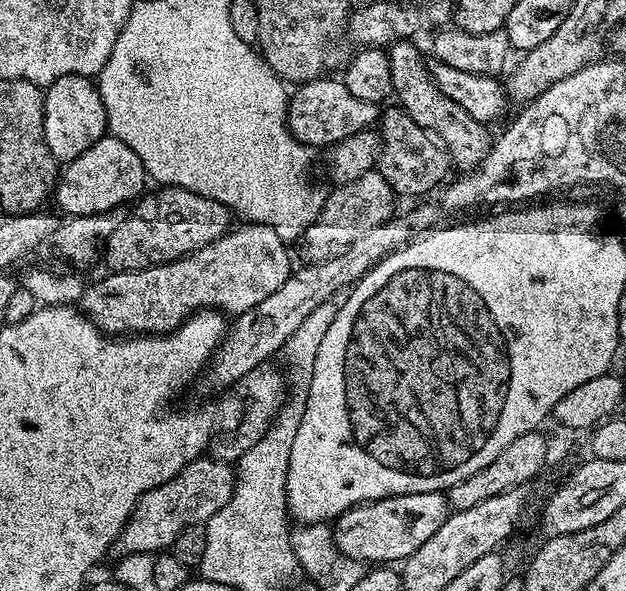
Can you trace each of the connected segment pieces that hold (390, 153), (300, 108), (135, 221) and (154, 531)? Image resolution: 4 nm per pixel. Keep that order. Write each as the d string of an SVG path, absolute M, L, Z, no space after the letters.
M385 107L378 120L378 135L382 141L382 147L380 156L376 159L376 168L382 174L382 178L386 178L386 182L392 187L392 191L397 197L427 197L424 196L427 192L434 191L436 187L439 189L449 179L448 154L428 131L422 126L418 126L418 122L414 122L414 118L410 118L404 113L403 108L391 107Z
M328 79L308 80L291 93L288 101L288 129L292 131L292 137L298 142L307 144L313 150L327 149L331 145L342 142L342 138L350 138L350 134L371 129L378 120L378 105L374 102L362 102L362 98L354 98L354 94L346 90L343 79Z
M160 186L155 190L141 195L120 221L118 230L106 237L102 260L111 271L133 272L169 264L222 238L233 227L234 213L220 202L181 188Z
M208 454L201 456L198 460L192 460L177 476L170 478L170 482L162 482L162 486L142 494L135 510L132 511L131 520L125 524L120 532L118 548L121 549L119 551L124 554L129 552L160 554L171 549L172 543L187 527L207 525L210 517L218 514L218 510L222 510L222 506L226 506L226 502L230 502L235 485L236 473L231 463L215 459Z

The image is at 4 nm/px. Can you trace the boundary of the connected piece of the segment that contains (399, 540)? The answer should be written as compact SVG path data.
M419 492L359 504L336 517L336 549L361 562L403 562L430 538L430 534L434 534L434 530L438 530L438 526L442 526L442 522L446 522L448 515L450 509L444 492Z

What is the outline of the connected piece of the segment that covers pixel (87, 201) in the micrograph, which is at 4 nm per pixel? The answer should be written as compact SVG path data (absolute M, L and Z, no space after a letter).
M106 134L89 150L65 165L54 189L54 201L65 211L65 215L92 216L109 212L127 205L143 193L146 173L142 160L130 146L116 136Z

